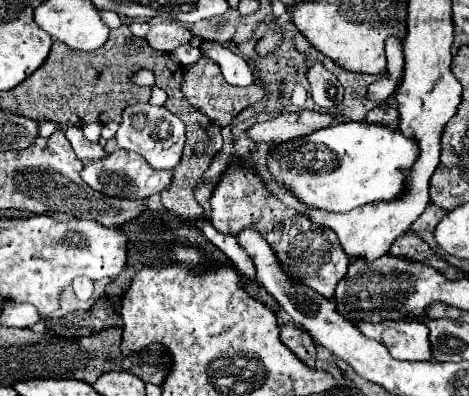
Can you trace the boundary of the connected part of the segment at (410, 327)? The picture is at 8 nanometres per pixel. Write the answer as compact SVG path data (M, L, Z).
M360 321L358 327L366 337L380 341L394 359L432 361L428 327L420 321Z

